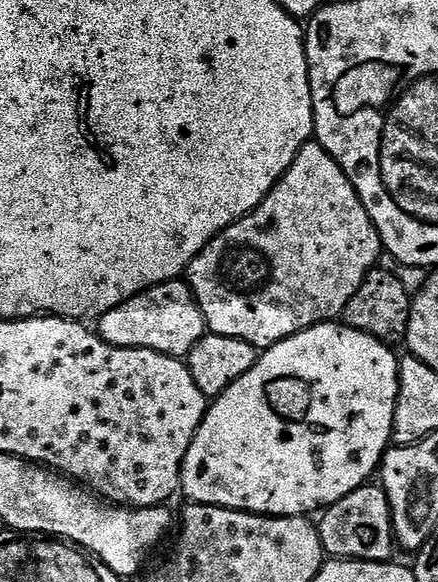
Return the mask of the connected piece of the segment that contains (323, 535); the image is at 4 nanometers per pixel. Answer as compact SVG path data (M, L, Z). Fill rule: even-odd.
M365 484L358 487L354 492L350 492L350 496L338 500L319 515L318 529L325 555L336 560L357 562L393 561L392 509L383 485L372 485Z

